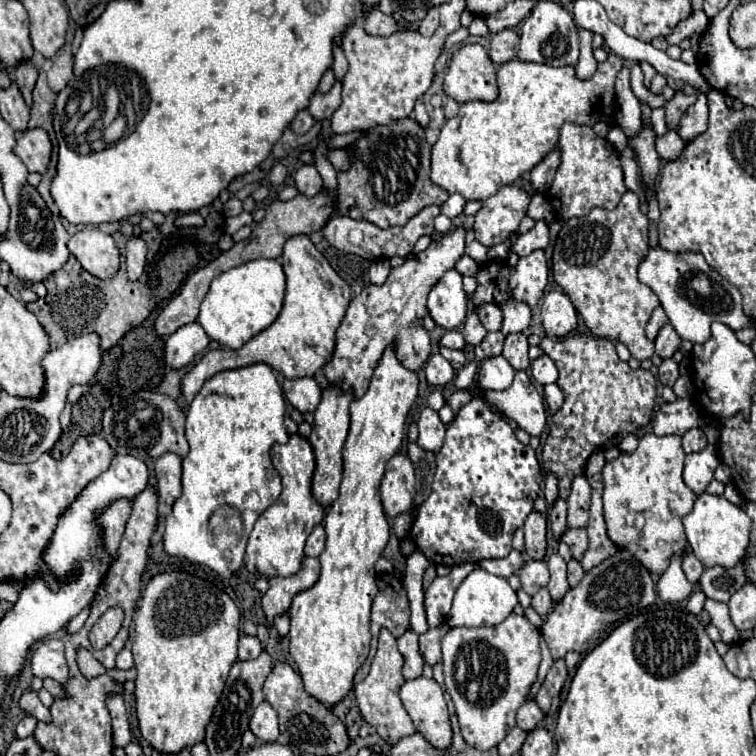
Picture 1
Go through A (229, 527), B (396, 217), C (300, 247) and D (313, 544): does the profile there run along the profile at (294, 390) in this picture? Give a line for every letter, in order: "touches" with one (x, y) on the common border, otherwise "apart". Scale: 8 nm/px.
A: touches (283, 393)
B: apart
C: touches (298, 377)
D: apart

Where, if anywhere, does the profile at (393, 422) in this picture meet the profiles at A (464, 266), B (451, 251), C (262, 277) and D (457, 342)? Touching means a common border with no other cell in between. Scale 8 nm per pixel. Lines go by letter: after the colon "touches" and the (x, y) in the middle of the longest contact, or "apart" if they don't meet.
A: apart
B: touches (379, 361)
C: apart
D: apart

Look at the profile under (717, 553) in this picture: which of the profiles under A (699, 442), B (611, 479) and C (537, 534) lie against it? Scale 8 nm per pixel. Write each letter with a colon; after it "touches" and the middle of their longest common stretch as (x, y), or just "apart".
A: apart
B: touches (683, 523)
C: apart

